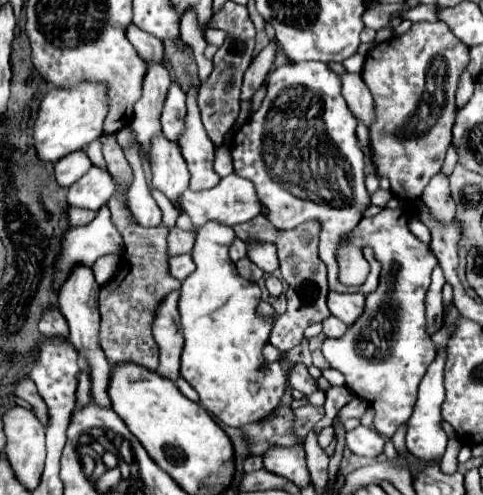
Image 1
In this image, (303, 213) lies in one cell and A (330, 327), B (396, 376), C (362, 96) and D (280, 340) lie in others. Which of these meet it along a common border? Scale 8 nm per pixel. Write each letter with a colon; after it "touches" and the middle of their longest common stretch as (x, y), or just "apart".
A: apart
B: touches (368, 266)
C: touches (344, 99)
D: touches (317, 246)

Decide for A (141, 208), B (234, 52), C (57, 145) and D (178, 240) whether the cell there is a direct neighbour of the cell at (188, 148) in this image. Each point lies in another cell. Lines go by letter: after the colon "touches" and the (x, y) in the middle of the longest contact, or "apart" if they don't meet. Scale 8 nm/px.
A: apart
B: touches (202, 121)
C: apart
D: apart

